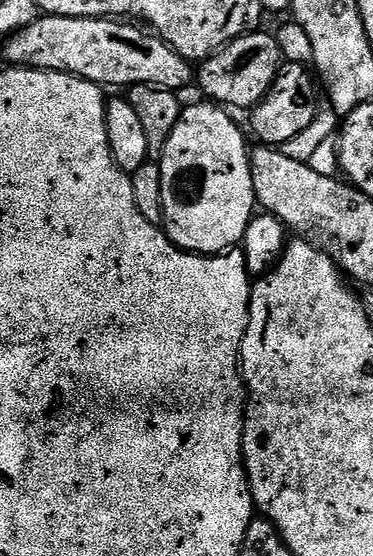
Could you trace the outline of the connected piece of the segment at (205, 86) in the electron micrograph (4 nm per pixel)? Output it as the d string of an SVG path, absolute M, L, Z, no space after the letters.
M256 30L245 36L238 36L198 65L197 84L199 80L199 88L207 95L204 97L208 101L231 110L250 110L267 97L267 91L271 89L285 57L279 53L278 42L263 31Z

